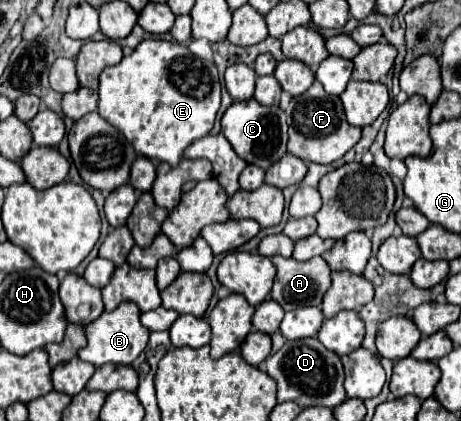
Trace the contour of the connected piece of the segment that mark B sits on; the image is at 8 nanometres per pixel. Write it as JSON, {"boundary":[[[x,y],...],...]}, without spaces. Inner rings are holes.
{"boundary":[[[124,301],[120,307],[116,307],[116,311],[102,313],[100,319],[86,325],[88,345],[82,351],[78,351],[78,357],[92,363],[94,367],[100,367],[106,363],[130,365],[144,351],[148,343],[148,333],[150,331],[140,323],[140,309],[134,303]]]}

